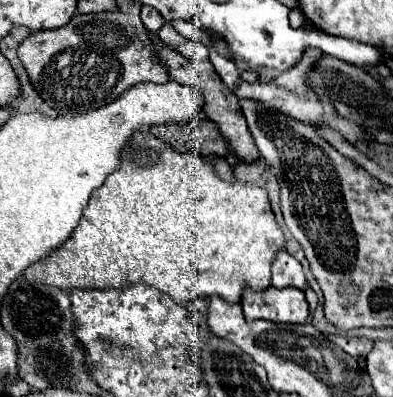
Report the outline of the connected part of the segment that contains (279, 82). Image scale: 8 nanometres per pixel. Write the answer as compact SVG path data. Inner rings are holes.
M205 39L205 45L207 45L207 49L209 49L209 61L213 63L217 75L223 79L223 83L225 83L239 99L247 97L247 99L263 101L265 105L271 105L271 107L275 107L275 109L279 109L279 111L283 111L283 113L287 113L287 115L291 115L291 117L295 117L295 119L307 123L307 125L309 125L309 123L311 123L311 125L323 123L323 107L321 107L319 99L315 97L317 93L315 93L315 91L309 87L309 83L307 83L309 71L311 71L313 65L323 57L323 51L321 51L321 49L307 49L307 51L303 53L301 61L299 61L295 67L287 69L285 73L273 77L273 79L267 81L267 83L263 83L263 81L257 81L257 83L245 83L245 81L241 81L239 71L237 71L237 67L231 63L231 59L219 55L217 49L211 47L211 41L209 41L209 39Z

